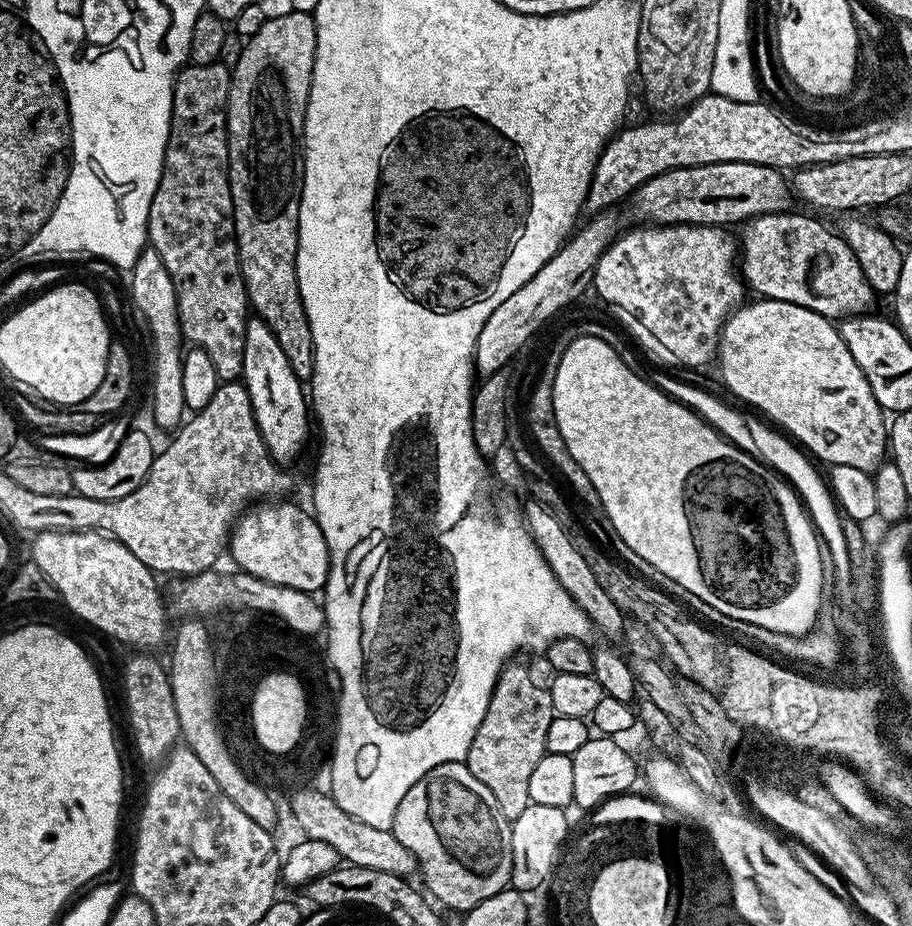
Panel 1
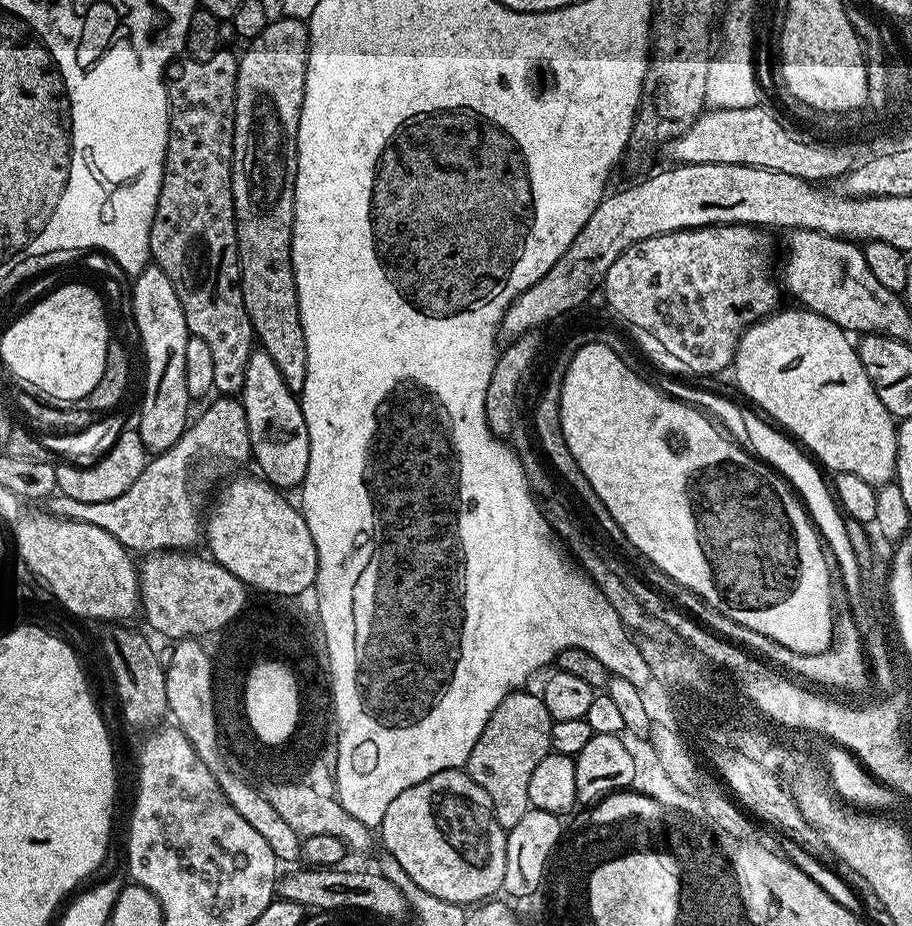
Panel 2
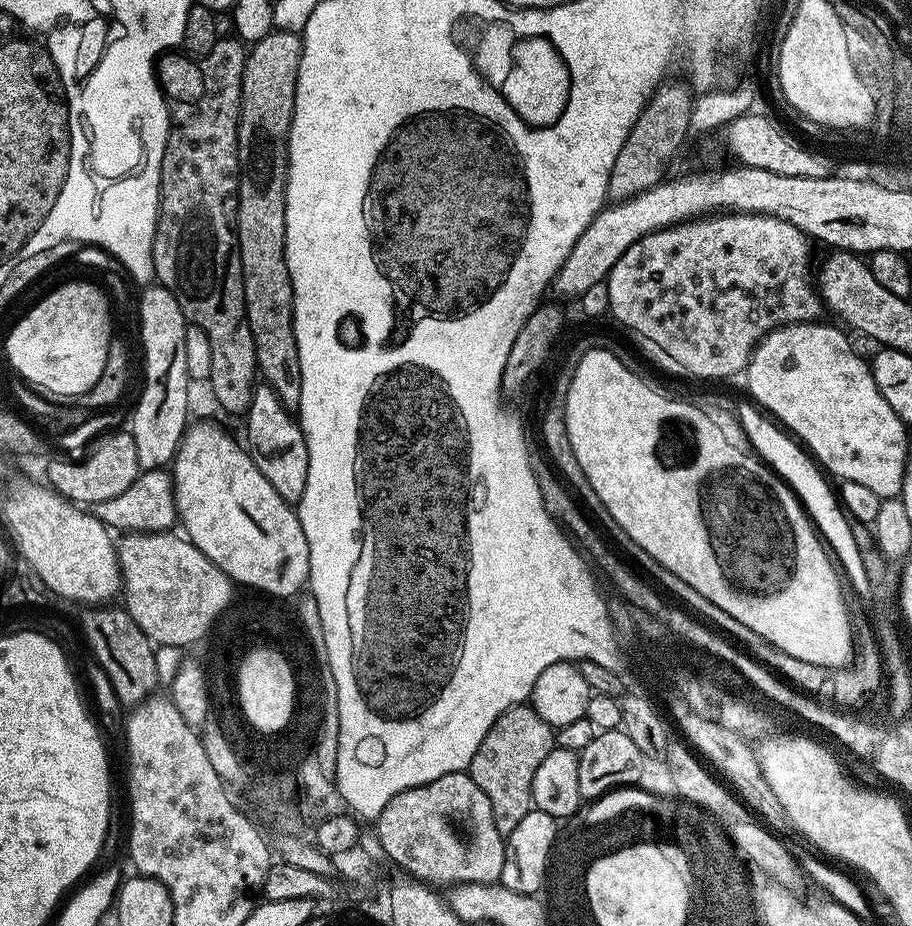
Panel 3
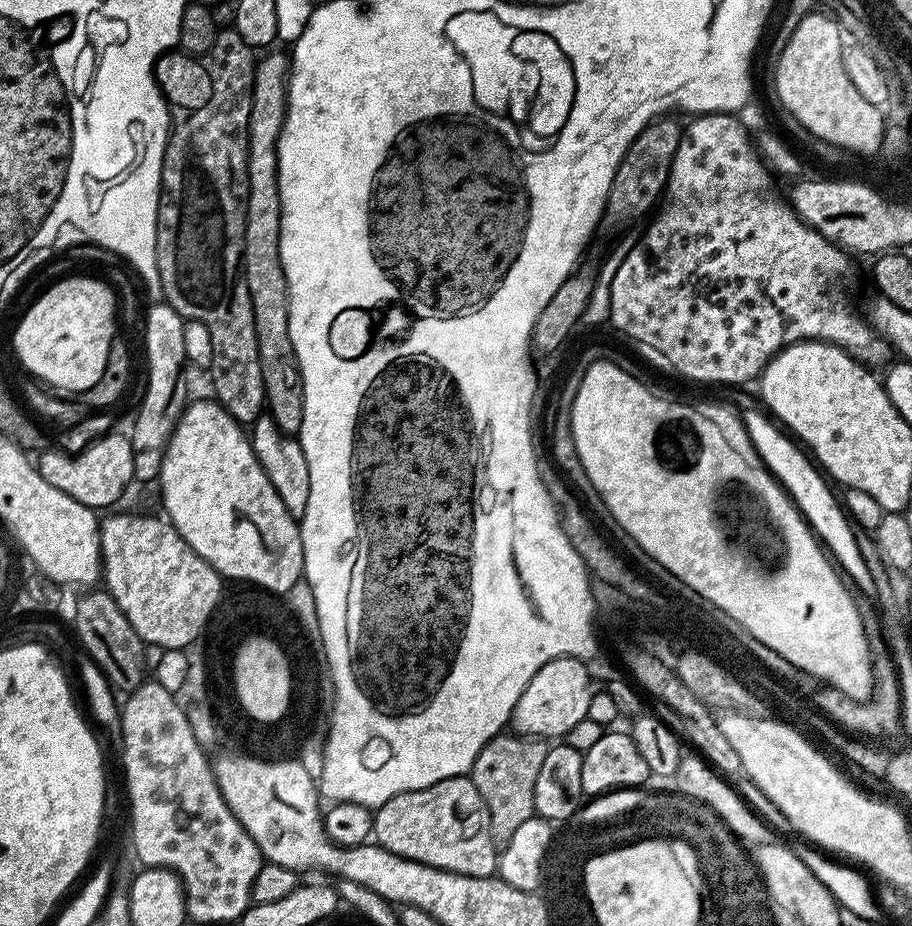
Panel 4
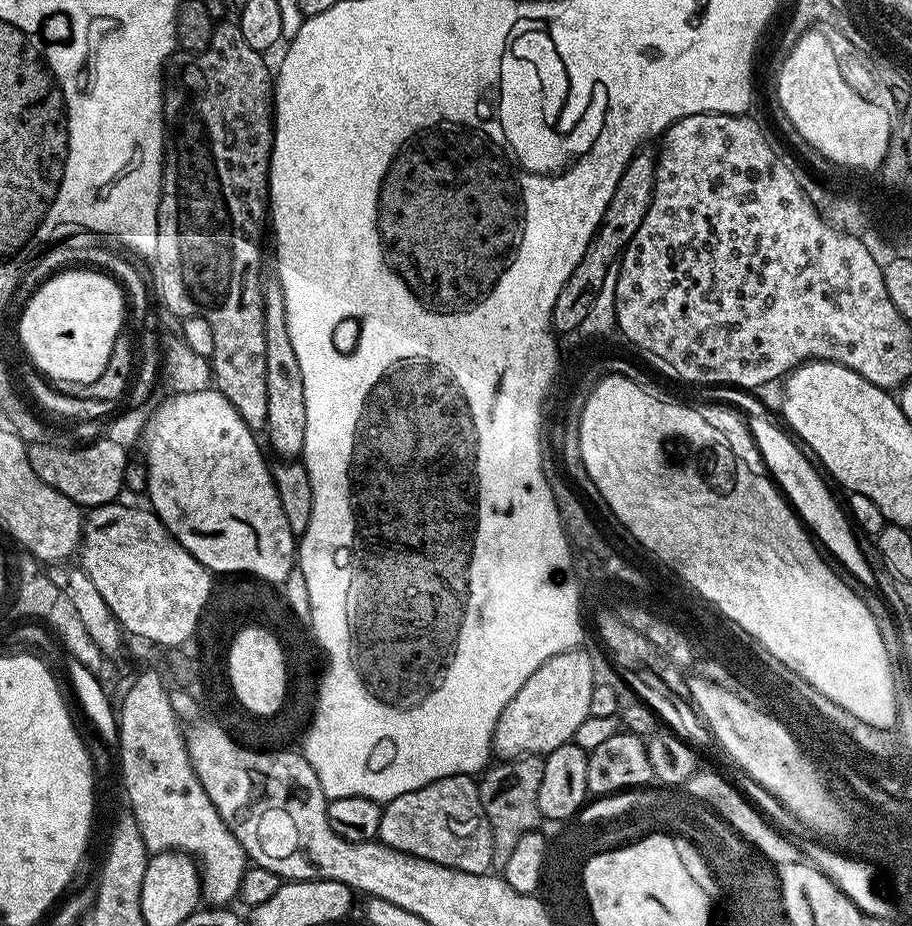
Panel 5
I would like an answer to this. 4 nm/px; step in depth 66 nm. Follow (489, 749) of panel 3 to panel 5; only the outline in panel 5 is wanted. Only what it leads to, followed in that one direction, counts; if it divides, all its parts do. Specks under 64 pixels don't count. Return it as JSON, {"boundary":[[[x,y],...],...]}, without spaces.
{"boundary":[[[536,754],[508,758],[500,763],[504,764],[493,763],[478,780],[482,810],[492,835],[492,868],[496,870],[504,869],[506,862],[510,862],[510,854],[514,854],[514,846],[533,831],[536,823],[541,823],[538,790],[542,786],[544,769],[543,759]]]}

